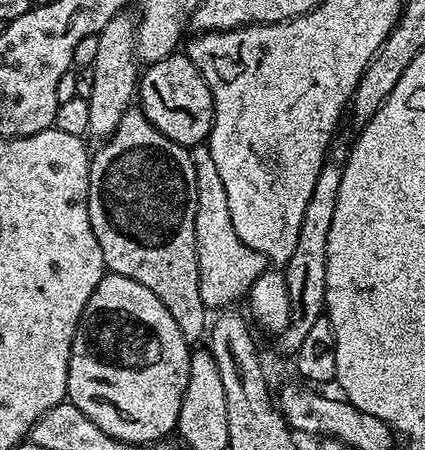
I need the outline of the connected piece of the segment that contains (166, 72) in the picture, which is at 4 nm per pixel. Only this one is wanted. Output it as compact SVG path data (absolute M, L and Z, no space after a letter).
M174 54L163 58L148 65L140 73L139 107L141 113L151 122L151 126L159 130L159 134L167 134L171 142L179 142L190 150L197 144L206 143L209 131L213 129L211 90L201 71L185 54Z

